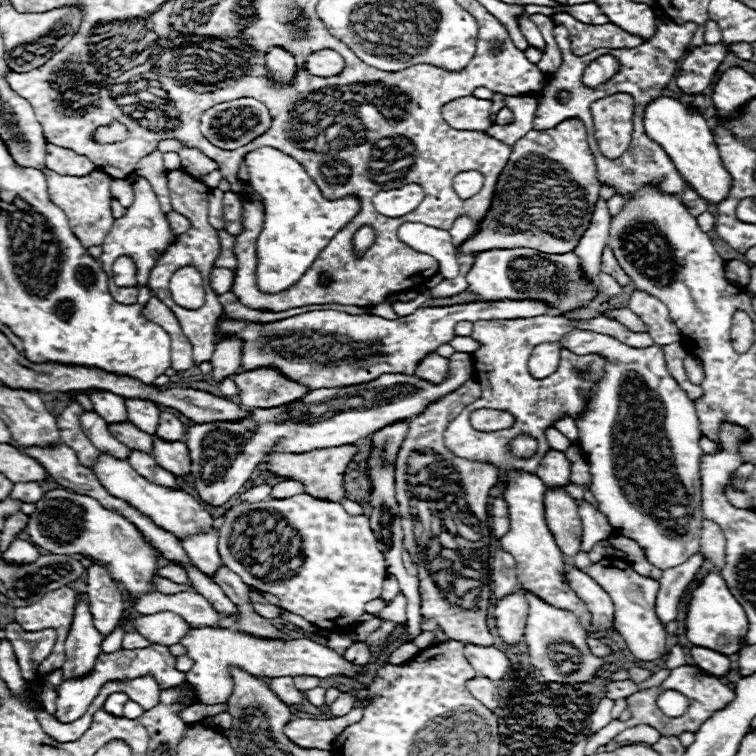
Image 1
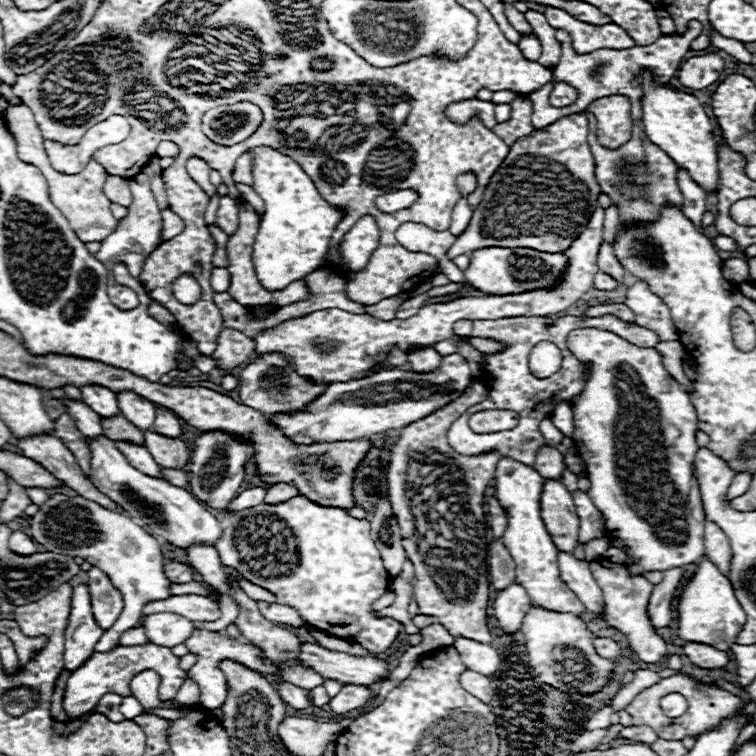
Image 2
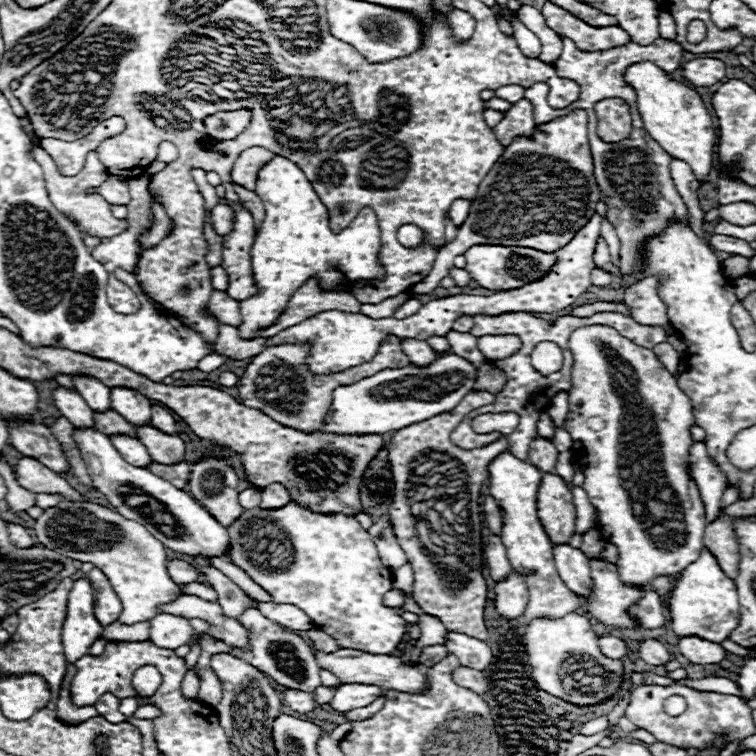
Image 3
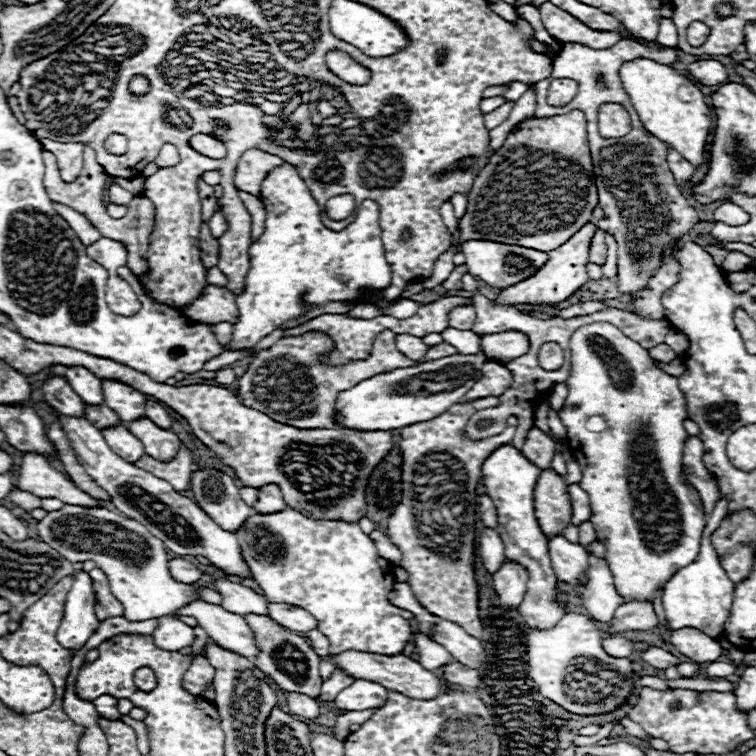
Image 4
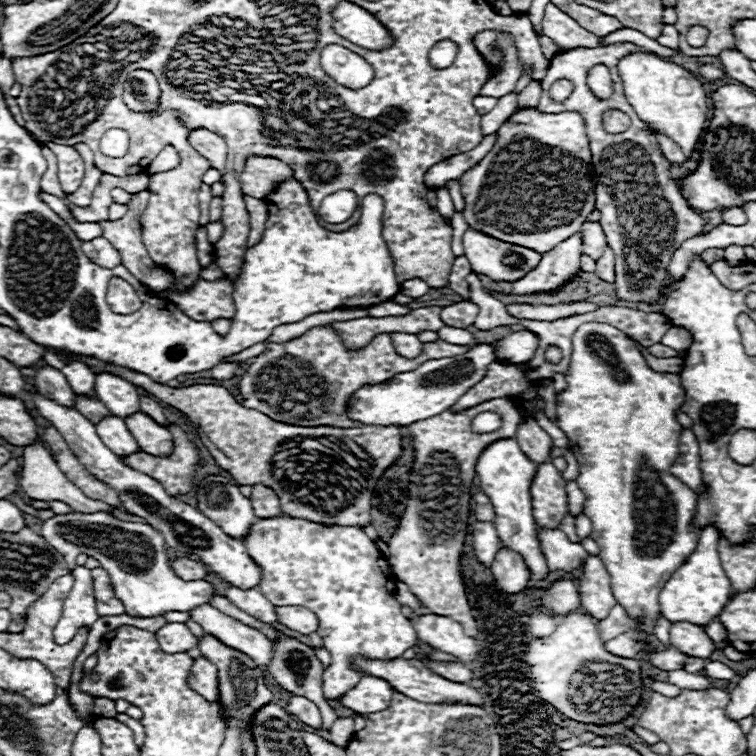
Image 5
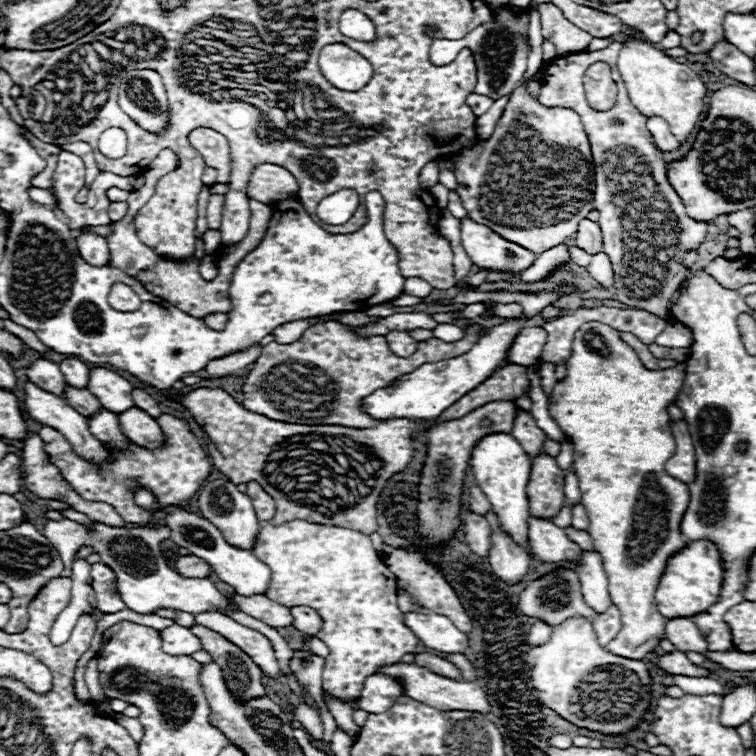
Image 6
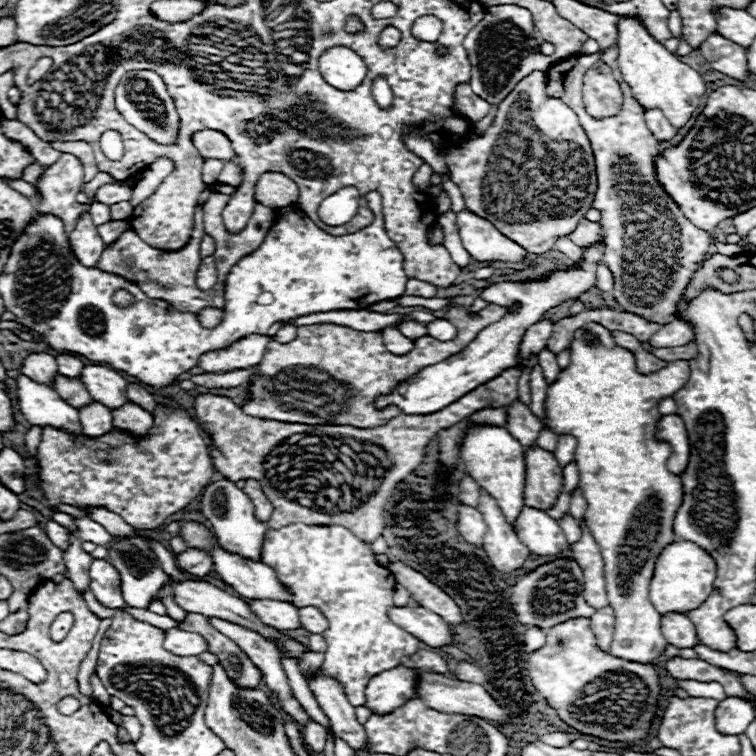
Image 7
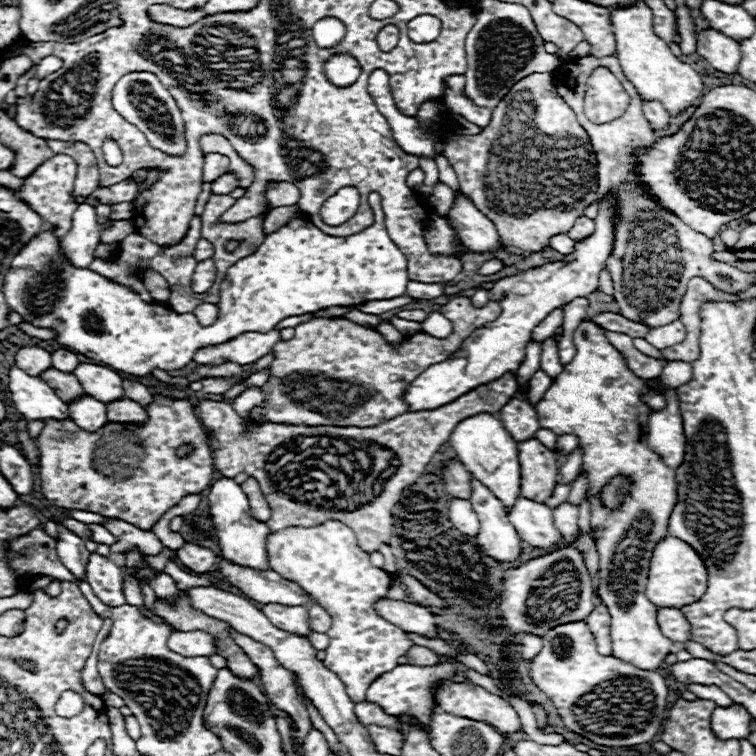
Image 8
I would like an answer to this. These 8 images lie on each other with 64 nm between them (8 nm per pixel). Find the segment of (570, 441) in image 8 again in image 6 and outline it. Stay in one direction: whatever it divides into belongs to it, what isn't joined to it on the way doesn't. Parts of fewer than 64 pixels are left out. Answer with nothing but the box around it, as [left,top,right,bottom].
[556,440,574,470]

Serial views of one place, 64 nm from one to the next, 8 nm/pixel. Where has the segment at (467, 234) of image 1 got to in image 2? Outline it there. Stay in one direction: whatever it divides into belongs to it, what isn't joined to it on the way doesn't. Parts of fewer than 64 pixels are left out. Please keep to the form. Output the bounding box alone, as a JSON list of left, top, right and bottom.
[450,200,472,236]

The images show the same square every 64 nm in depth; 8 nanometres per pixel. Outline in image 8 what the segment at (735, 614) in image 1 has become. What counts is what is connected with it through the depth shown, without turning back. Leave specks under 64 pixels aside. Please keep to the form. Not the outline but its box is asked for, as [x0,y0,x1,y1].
[646,536,708,608]

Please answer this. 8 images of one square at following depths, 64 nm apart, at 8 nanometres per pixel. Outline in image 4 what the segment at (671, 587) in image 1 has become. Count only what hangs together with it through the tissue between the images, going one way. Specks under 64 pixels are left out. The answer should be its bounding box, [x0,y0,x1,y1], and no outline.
[610,602,658,632]

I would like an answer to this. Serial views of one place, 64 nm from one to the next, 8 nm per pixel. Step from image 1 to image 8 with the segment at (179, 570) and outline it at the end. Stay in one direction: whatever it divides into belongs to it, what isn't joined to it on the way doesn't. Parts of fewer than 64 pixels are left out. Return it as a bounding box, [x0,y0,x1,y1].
[176,544,218,574]

